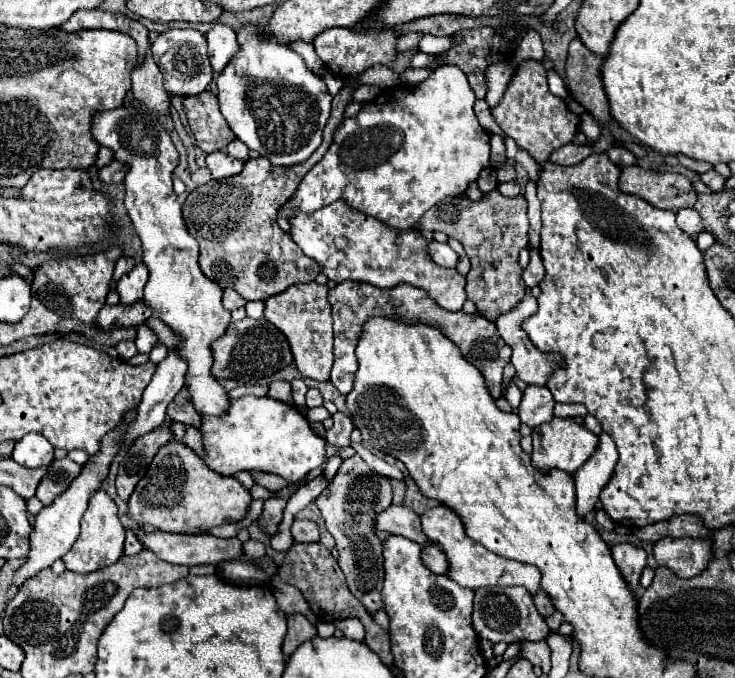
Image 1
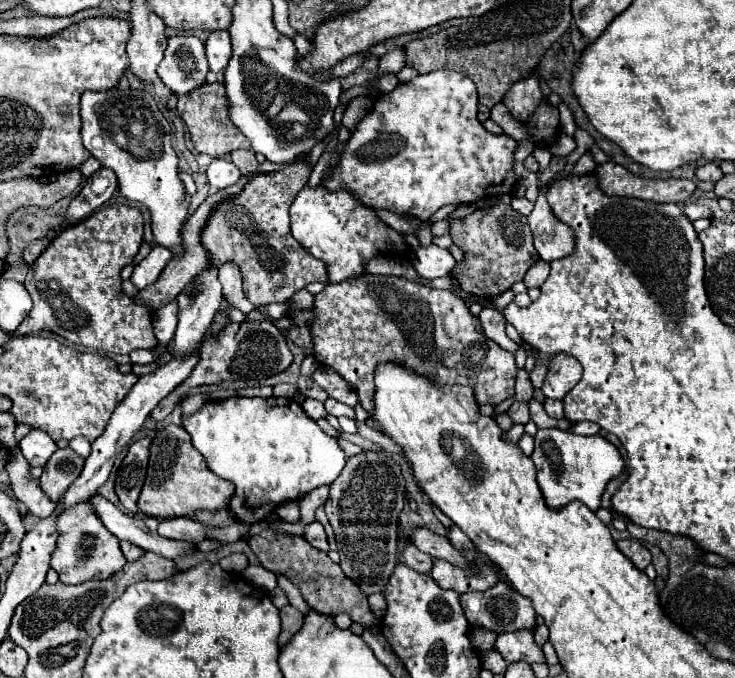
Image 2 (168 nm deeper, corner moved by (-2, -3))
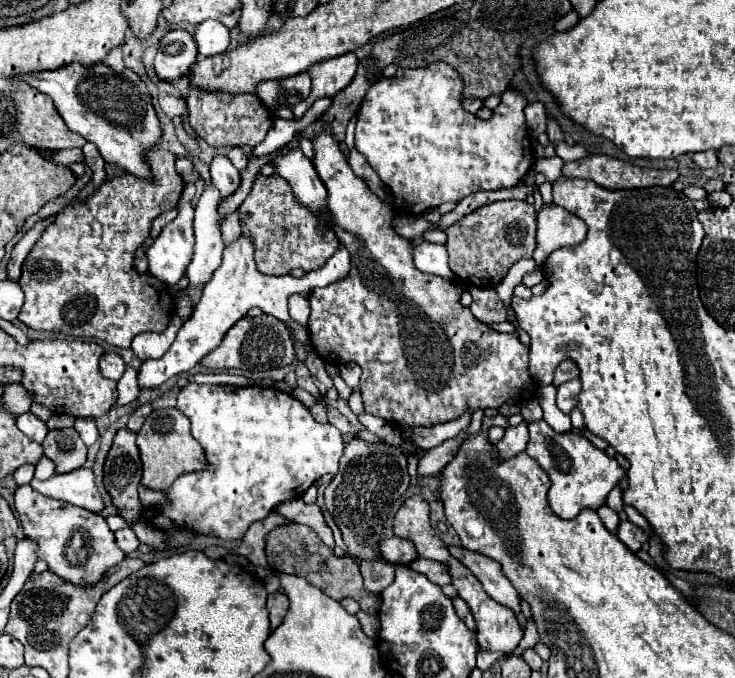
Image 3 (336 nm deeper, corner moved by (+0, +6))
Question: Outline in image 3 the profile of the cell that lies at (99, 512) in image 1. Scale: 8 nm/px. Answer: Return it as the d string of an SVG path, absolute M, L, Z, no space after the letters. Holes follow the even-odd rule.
M31 485L17 487L15 509L19 513L25 537L39 543L37 557L45 559L49 571L63 577L65 581L71 581L75 585L93 585L107 569L125 559L125 553L117 547L113 531L109 529L105 517L97 513L59 499L49 499L47 495L35 491Z

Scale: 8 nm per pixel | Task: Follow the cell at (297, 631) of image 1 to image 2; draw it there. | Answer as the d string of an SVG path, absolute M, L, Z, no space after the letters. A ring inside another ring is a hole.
M283 606L281 610L281 634L279 634L279 648L283 648L289 640L291 640L291 636L301 628L301 624L303 624L303 614L297 610L297 608L293 608L293 606Z

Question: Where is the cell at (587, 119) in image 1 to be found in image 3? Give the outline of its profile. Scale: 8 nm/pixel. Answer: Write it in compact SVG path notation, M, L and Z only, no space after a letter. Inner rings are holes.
M559 156L552 158L537 158L533 165L535 173L542 173L547 182L553 183L562 174L563 160Z

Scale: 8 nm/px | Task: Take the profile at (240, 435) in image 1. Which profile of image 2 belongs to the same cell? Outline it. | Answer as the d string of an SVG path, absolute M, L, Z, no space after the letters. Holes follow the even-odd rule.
M225 398L207 402L201 410L183 418L183 428L189 432L193 446L205 456L207 466L223 480L229 480L235 486L231 496L229 510L241 524L257 524L267 520L275 508L283 502L301 500L311 490L331 484L345 466L345 452L339 446L337 438L327 436L315 420L311 420L301 404L293 398Z

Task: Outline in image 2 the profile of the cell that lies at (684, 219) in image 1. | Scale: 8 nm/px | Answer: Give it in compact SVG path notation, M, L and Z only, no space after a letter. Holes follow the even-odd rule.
M687 204L683 210L685 210L687 218L693 220L693 222L699 220L699 218L711 218L711 216L713 216L711 208L705 206L705 204Z

